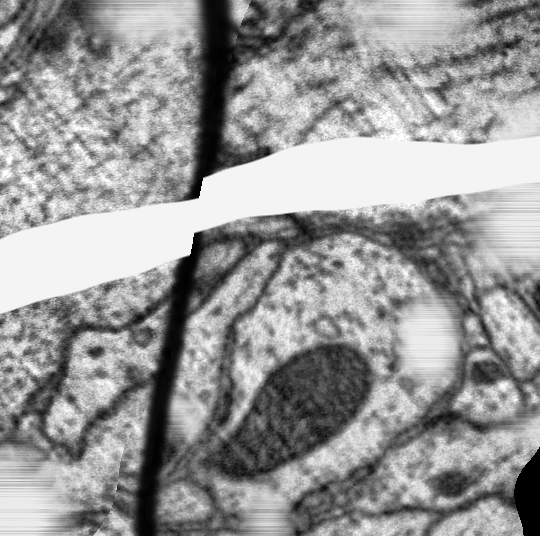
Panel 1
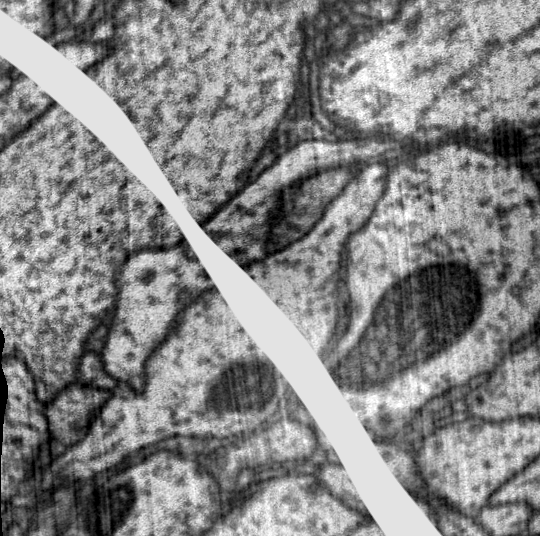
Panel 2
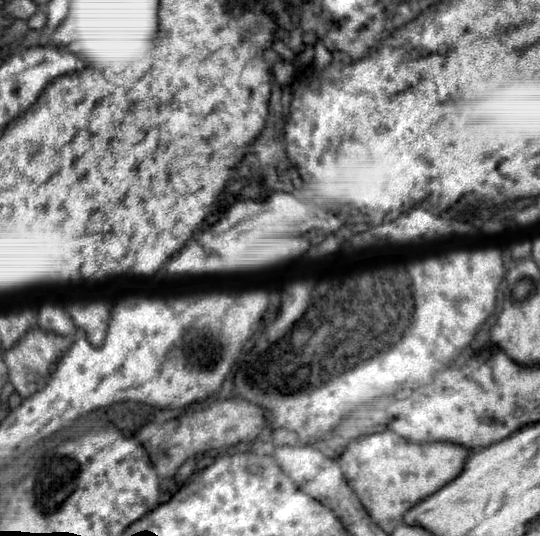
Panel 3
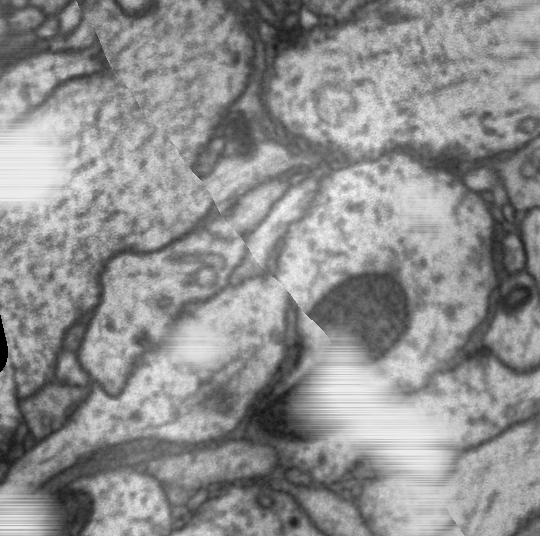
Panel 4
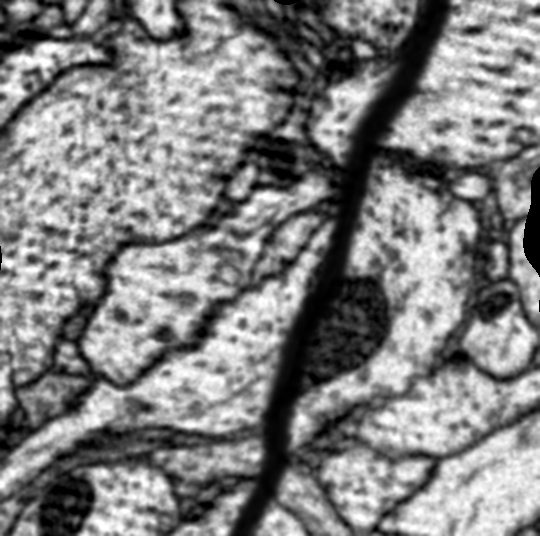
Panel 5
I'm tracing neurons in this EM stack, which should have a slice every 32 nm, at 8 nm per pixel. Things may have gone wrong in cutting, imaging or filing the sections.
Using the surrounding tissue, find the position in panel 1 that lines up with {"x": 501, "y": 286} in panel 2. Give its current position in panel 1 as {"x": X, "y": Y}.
{"x": 391, "y": 377}

